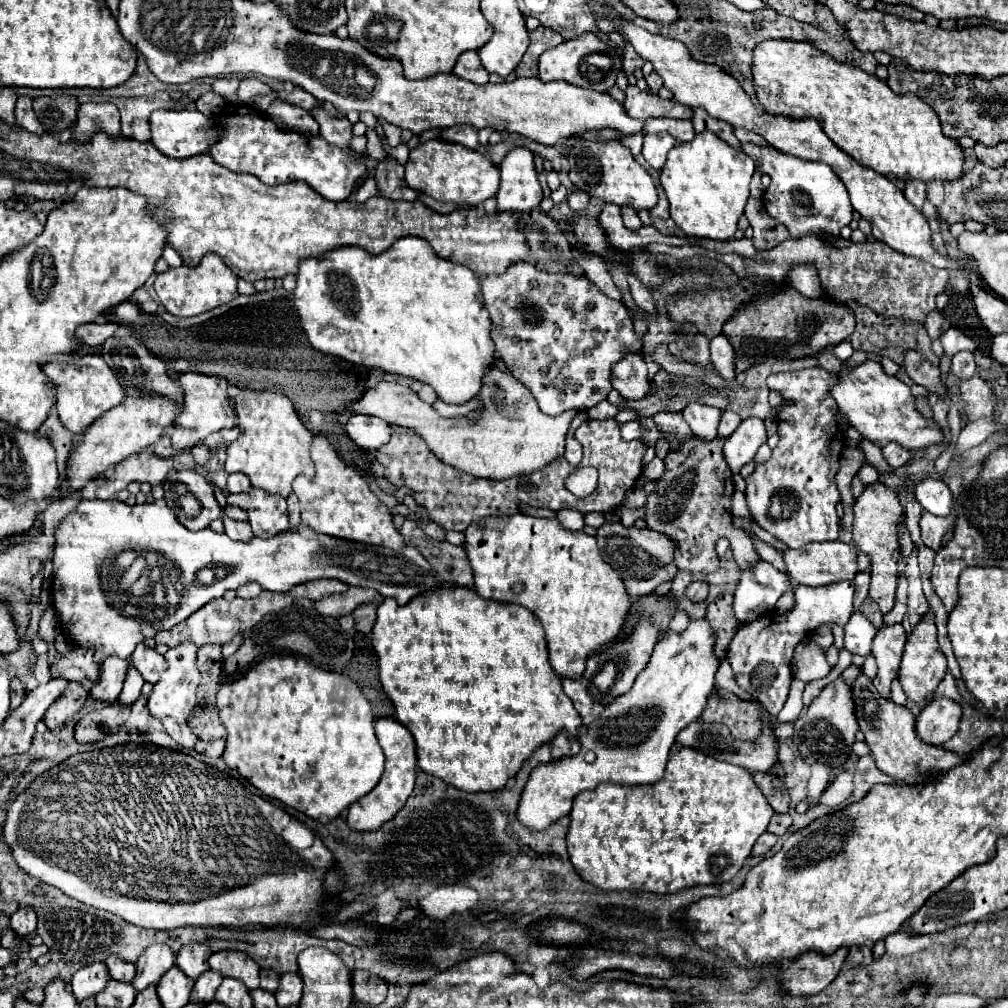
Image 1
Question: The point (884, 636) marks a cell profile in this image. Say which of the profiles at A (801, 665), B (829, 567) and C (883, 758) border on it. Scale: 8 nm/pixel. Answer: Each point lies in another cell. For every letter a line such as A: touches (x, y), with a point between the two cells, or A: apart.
A: apart
B: apart
C: touches (879, 692)

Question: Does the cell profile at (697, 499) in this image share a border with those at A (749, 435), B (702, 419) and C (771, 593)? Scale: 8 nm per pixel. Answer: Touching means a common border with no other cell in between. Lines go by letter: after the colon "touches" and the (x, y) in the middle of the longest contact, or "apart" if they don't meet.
A: touches (725, 458)
B: touches (703, 440)
C: touches (751, 565)

